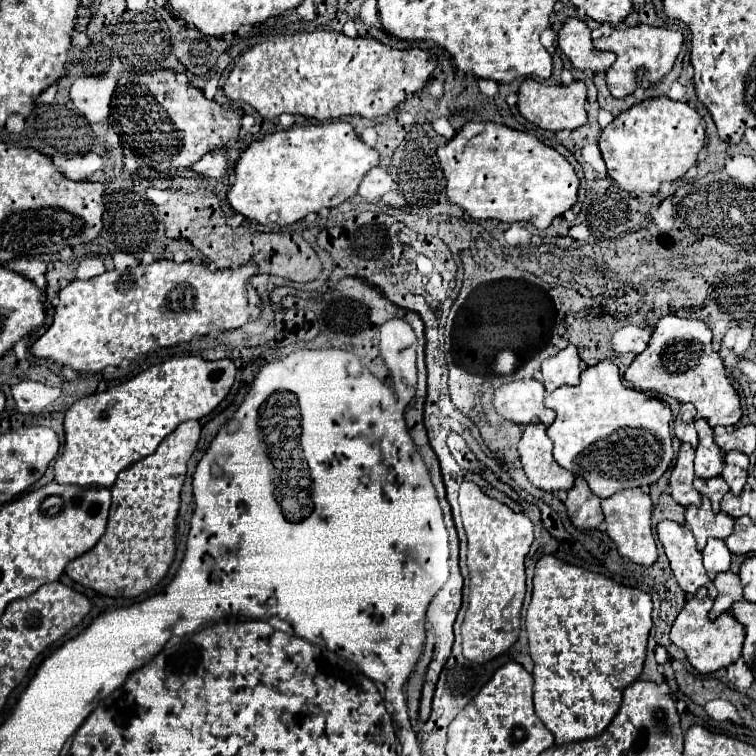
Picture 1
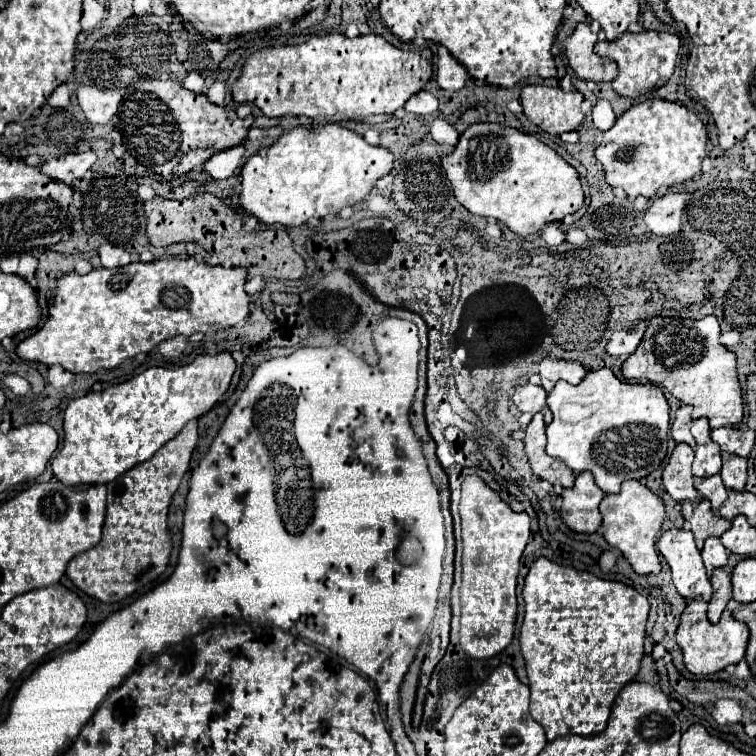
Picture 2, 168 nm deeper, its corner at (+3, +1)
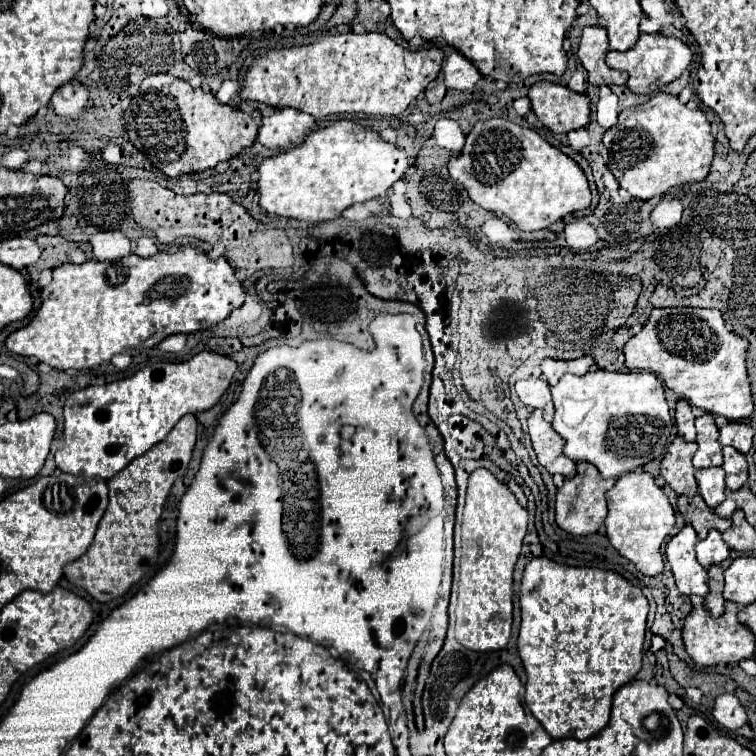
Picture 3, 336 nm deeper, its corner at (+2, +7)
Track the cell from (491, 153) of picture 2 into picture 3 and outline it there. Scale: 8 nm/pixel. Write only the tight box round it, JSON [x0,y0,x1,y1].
[449,118,591,232]

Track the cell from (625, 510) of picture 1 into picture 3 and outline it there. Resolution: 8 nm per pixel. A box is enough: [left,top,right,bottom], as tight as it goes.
[605,472,675,576]

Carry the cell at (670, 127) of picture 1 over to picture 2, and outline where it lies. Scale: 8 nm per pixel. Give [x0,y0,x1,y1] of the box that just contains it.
[596,98,708,198]

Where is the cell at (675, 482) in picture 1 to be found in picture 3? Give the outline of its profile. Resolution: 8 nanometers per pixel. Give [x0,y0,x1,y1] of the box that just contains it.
[661,436,697,496]

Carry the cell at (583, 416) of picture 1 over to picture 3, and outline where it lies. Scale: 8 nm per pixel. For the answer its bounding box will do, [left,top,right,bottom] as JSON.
[551,370,671,478]

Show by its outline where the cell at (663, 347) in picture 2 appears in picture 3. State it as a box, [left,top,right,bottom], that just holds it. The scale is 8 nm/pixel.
[623,308,755,420]

